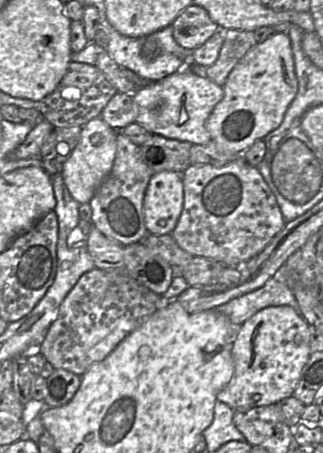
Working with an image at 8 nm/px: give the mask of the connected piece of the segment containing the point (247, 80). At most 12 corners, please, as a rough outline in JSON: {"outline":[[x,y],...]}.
{"outline":[[291,40],[250,49],[206,122],[237,156],[278,128],[298,92]]}

